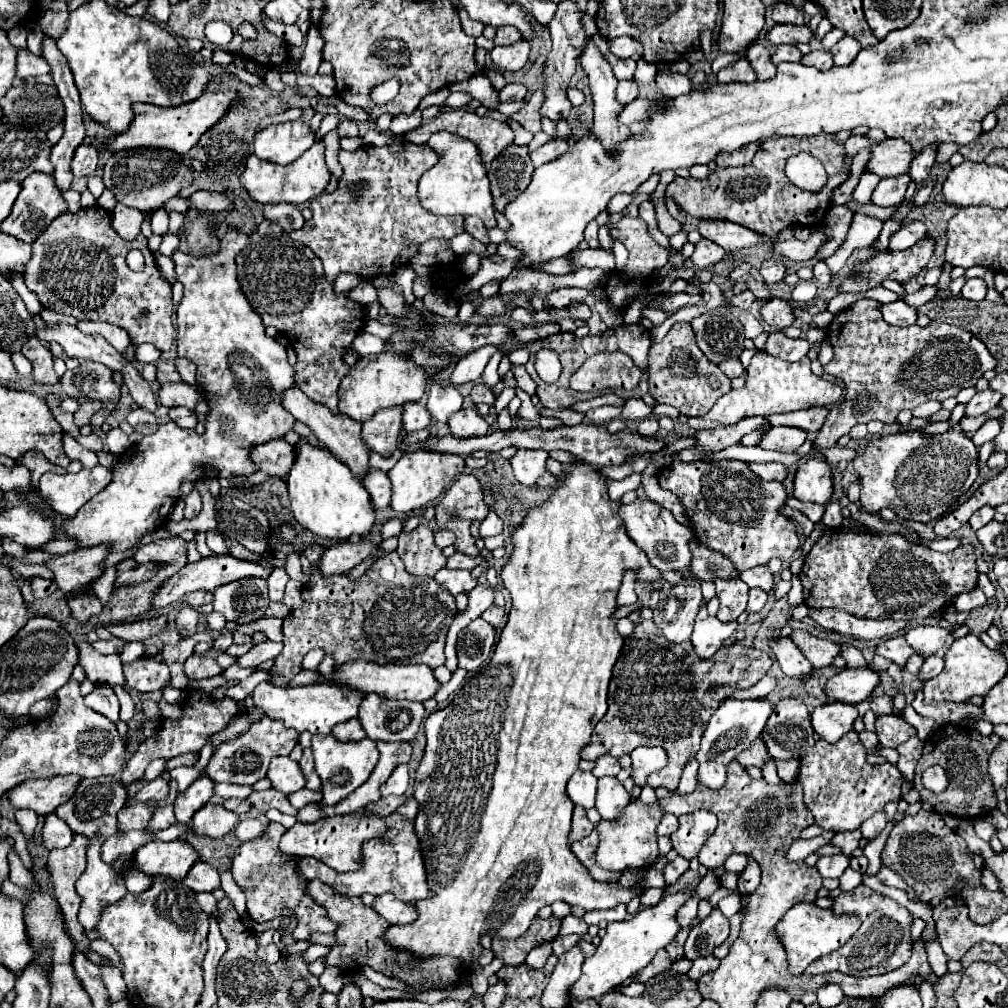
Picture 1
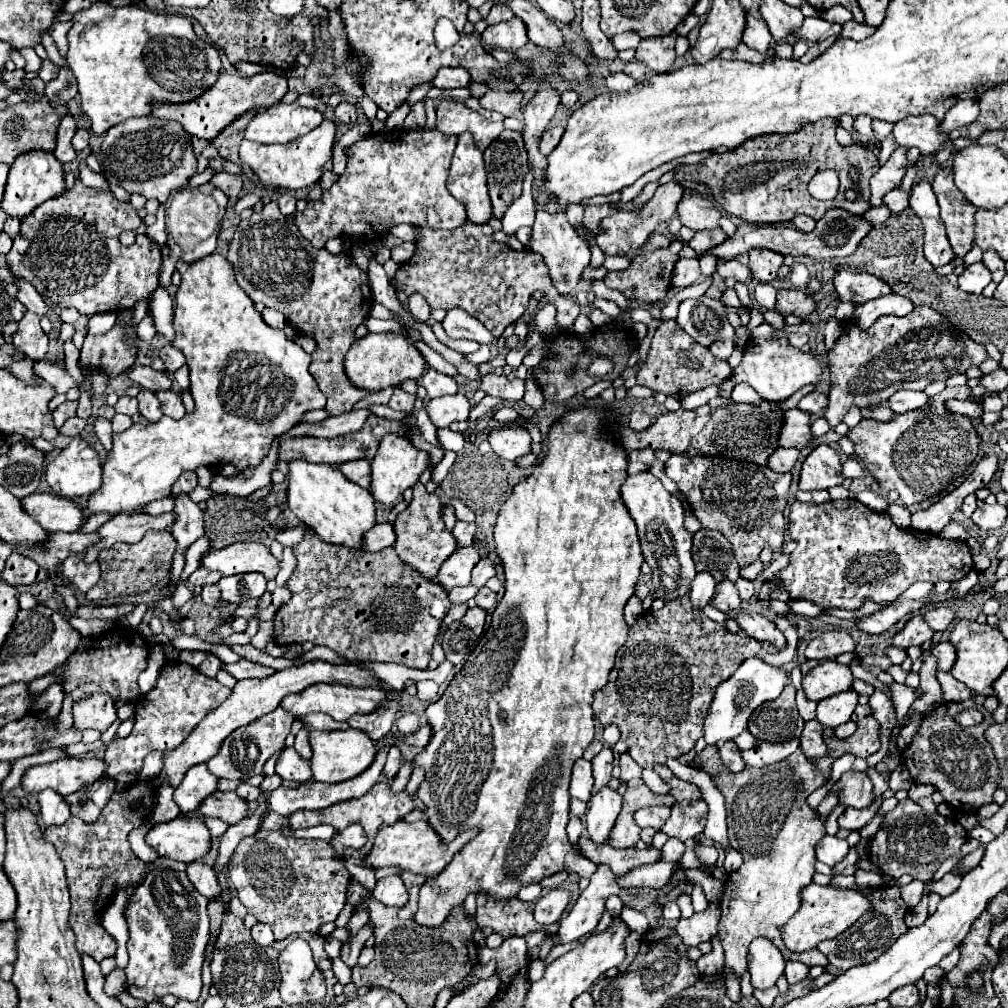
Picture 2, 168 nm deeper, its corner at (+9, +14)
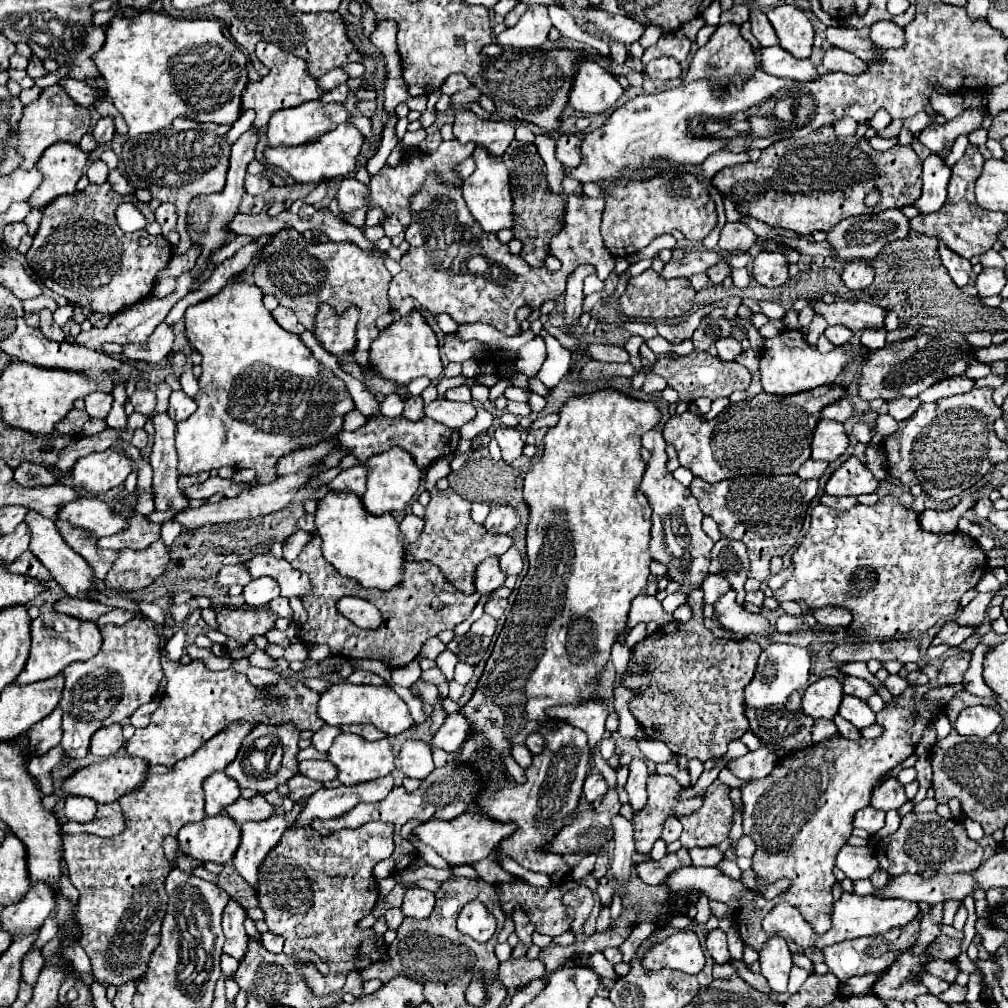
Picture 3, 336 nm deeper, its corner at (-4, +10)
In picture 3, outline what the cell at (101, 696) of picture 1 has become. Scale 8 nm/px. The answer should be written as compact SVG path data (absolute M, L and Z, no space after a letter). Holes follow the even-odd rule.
M120 723L100 727L90 739L90 751L98 757L108 757L108 755L116 753L122 745L124 745L124 737L122 737L122 725Z

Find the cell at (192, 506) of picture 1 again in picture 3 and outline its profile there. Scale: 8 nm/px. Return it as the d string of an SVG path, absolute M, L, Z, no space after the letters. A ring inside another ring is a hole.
M208 473L180 475L180 477L178 477L178 487L180 487L180 489L188 489L188 487L192 487L192 485L196 485L196 483L202 483L206 477L208 477Z

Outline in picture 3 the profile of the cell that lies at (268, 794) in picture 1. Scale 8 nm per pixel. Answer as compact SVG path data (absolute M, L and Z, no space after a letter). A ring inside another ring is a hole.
M294 775L292 779L286 781L286 785L288 785L288 789L290 789L290 795L288 795L288 797L290 797L292 801L308 799L312 793L316 793L316 791L322 787L322 783L312 781L312 779L308 779L308 777L302 777L302 775Z

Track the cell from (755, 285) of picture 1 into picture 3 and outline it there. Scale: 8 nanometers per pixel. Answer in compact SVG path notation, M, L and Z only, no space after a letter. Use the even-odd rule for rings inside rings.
M720 263L720 265L714 265L714 269L708 271L708 277L710 277L712 283L718 285L718 283L722 283L728 275L732 275L732 271L734 271L734 269L732 269L728 263Z

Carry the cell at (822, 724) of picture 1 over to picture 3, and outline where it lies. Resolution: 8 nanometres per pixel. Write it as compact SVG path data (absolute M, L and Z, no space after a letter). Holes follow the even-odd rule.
M844 695L842 703L840 703L840 709L838 709L838 715L842 715L846 721L850 721L858 729L864 729L864 727L872 725L874 719L876 719L876 715L868 707L868 703L858 699L858 697L852 697L852 695Z

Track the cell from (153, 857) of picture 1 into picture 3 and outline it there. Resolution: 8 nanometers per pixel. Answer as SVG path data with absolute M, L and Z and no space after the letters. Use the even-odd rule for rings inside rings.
M204 817L198 823L186 823L178 831L180 849L202 863L226 863L234 857L240 841L240 825L226 817Z

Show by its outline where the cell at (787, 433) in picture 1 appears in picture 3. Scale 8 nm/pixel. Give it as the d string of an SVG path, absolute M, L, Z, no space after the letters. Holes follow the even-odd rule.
M820 419L814 429L812 439L812 459L818 461L834 461L848 447L848 437L844 433L842 423Z

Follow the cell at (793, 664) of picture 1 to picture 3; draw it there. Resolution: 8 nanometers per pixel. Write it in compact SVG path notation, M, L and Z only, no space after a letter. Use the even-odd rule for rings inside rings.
M730 589L722 599L718 599L714 609L716 609L716 617L720 619L720 623L734 633L752 635L752 637L768 635L768 629L770 629L768 619L760 613L754 615L754 613L746 611L742 605L738 605L734 589Z

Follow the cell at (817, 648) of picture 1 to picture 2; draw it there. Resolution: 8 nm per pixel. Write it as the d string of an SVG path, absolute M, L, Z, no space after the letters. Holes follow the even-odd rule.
M825 631L821 637L813 639L807 649L805 657L807 659L835 659L841 653L851 653L855 651L853 639L847 631Z

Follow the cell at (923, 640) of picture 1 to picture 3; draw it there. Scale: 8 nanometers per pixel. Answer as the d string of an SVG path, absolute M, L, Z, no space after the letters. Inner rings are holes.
M978 593L958 615L956 615L956 623L962 627L978 627L984 621L984 613L986 607L990 605L994 593Z

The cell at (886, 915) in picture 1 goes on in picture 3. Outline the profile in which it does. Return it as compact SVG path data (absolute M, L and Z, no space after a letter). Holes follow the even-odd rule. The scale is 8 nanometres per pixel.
M920 917L912 919L908 925L904 927L896 927L890 929L886 933L880 935L872 935L872 937L858 937L858 939L850 939L850 941L842 941L836 945L826 947L822 953L826 957L826 965L828 969L840 979L846 981L848 977L854 975L866 975L866 973L880 973L882 969L886 969L886 965L892 965L896 961L896 957L900 955L900 951L912 947L916 943L920 935Z

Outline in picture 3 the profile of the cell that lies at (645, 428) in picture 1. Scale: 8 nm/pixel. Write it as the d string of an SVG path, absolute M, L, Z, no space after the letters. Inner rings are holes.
M658 427L644 433L642 445L652 451L652 459L646 465L644 479L640 483L642 493L650 501L652 507L652 541L650 555L658 563L668 567L668 579L678 585L700 585L708 577L710 565L710 549L714 541L702 531L702 511L692 493L682 487L668 471L666 471L666 443Z

